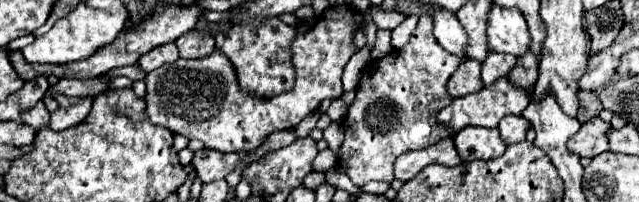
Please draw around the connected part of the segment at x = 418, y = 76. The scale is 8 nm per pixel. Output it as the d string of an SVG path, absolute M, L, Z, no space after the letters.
M421 16L411 40L401 50L393 50L389 56L367 64L357 84L357 98L341 122L345 130L341 166L355 186L363 186L369 180L391 184L397 156L453 136L449 126L441 126L435 116L453 100L447 92L447 80L461 62L437 44L433 20Z

